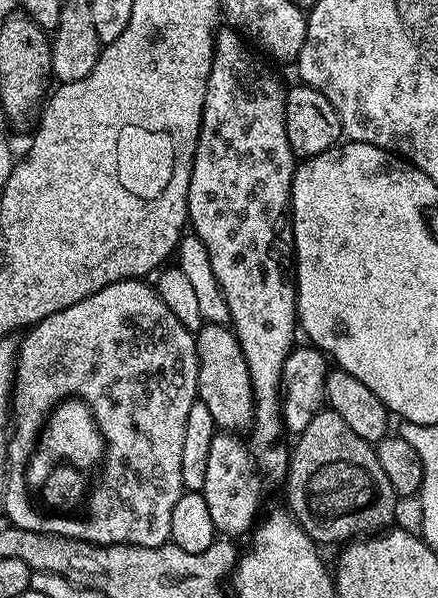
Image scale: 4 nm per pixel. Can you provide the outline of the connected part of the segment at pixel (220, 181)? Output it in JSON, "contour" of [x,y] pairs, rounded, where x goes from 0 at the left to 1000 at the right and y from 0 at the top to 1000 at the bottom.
{"contour":[[[495,47],[429,321],[429,376],[436,388],[468,408],[489,463],[523,515],[525,548],[548,570],[553,594],[562,594],[562,614],[571,617],[575,642],[575,758],[539,732],[546,729],[498,727],[479,741],[479,763],[470,766],[470,808],[461,819],[470,848],[479,848],[479,868],[489,868],[495,893],[521,901],[541,901],[557,890],[559,896],[596,863],[594,798],[584,793],[584,778],[621,798],[646,799],[658,788],[662,763],[660,746],[639,739],[653,731],[648,699],[639,694],[639,622],[667,590],[667,569],[676,557],[680,564],[671,462],[676,408],[667,398],[662,355],[667,296],[680,269],[653,232],[651,144],[639,144],[637,132],[600,105],[571,80],[568,70],[537,48]]]}

